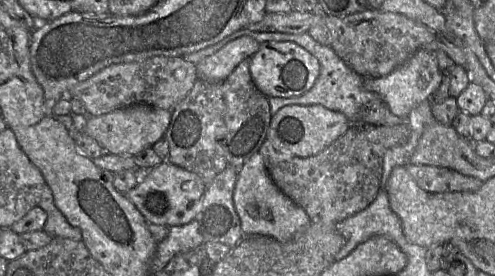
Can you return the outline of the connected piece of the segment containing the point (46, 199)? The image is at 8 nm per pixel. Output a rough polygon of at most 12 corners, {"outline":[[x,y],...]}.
{"outline":[[45,185],[38,207],[47,214],[42,229],[54,238],[82,240],[80,229],[69,224],[55,206]]}

